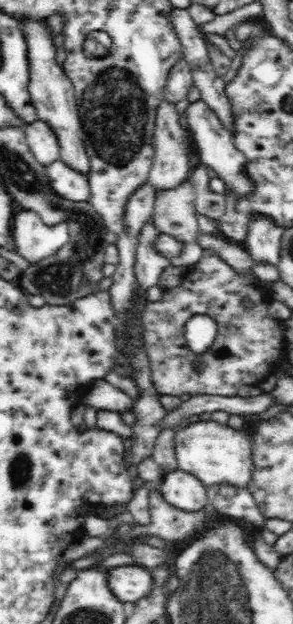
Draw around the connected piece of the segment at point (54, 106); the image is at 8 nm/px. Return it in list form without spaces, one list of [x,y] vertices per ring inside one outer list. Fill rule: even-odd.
[[[25,19],[21,21],[27,41],[27,60],[29,60],[29,96],[31,103],[35,106],[39,120],[49,124],[55,132],[59,142],[60,160],[71,169],[88,175],[91,171],[91,162],[83,145],[84,132],[82,131],[79,111],[77,110],[78,99],[75,97],[74,85],[65,75],[62,65],[55,62],[57,47],[53,44],[55,35],[46,28],[46,19],[35,21]]]

